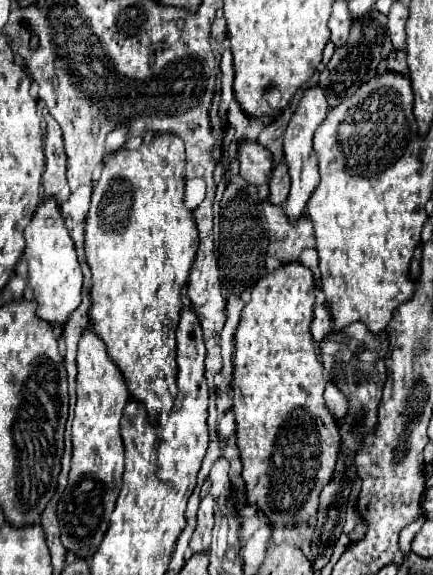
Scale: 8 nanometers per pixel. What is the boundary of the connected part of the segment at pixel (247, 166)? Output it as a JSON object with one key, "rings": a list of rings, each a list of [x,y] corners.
{"rings":[[[245,139],[239,143],[239,163],[241,163],[241,177],[247,183],[255,187],[267,187],[273,171],[271,151],[267,151],[255,141]]]}

